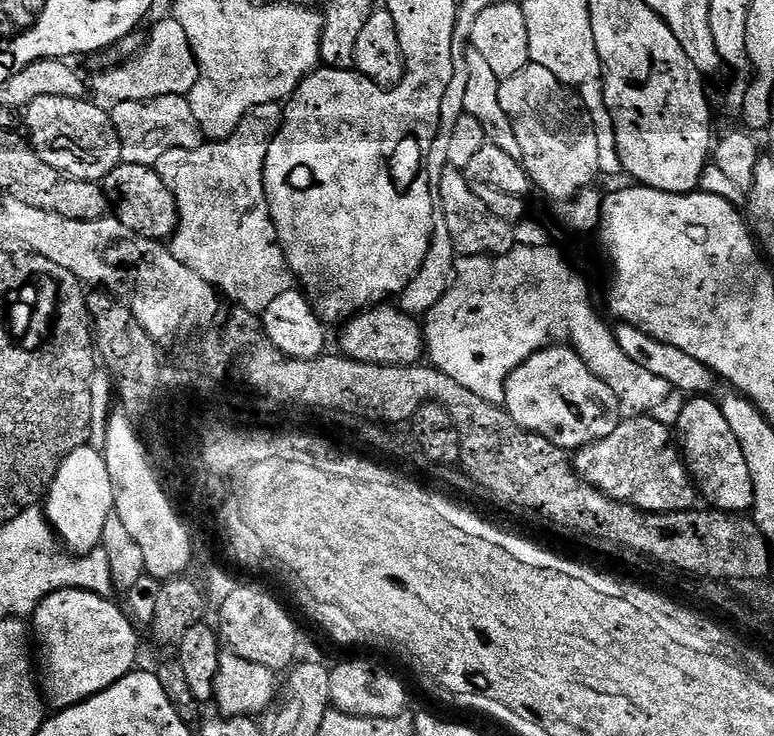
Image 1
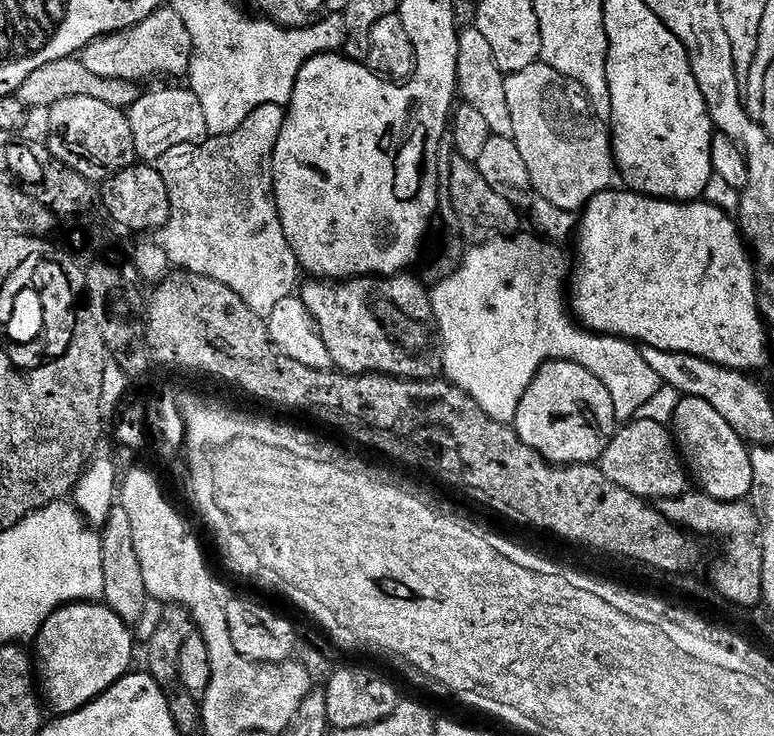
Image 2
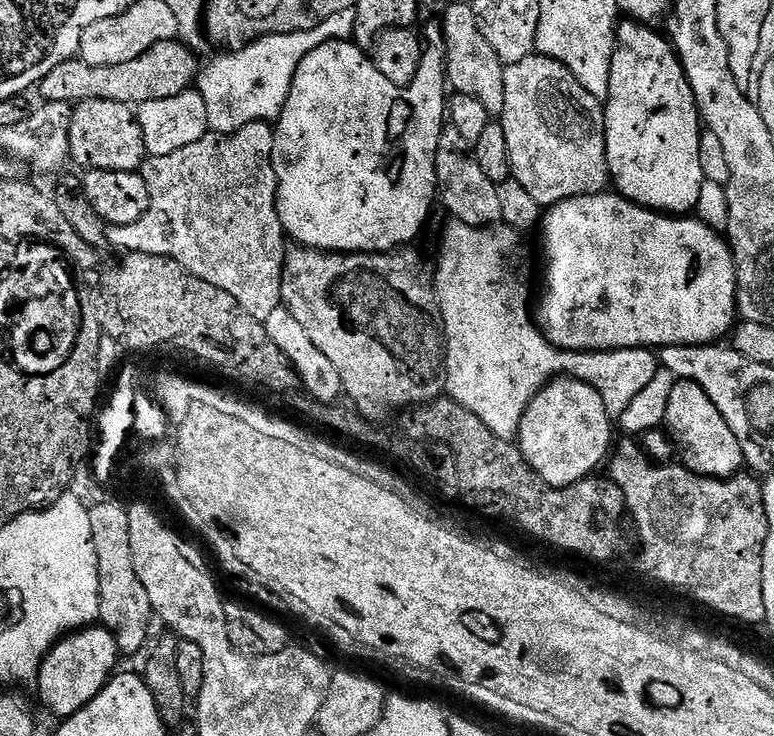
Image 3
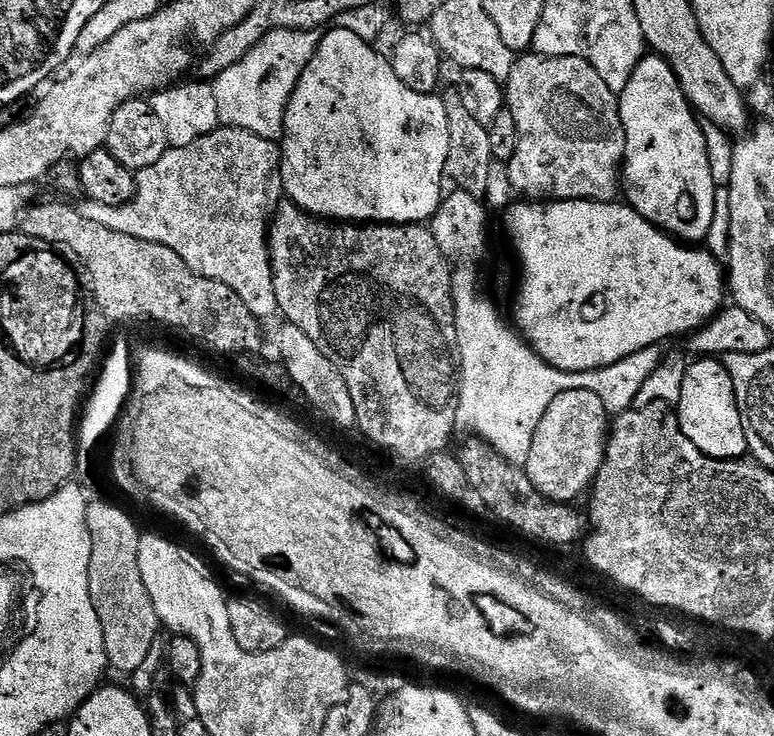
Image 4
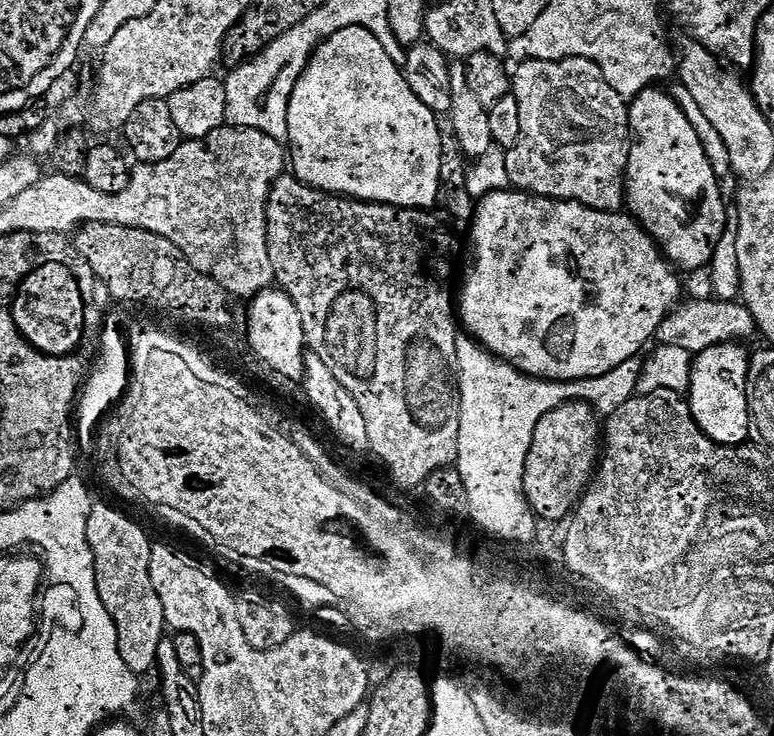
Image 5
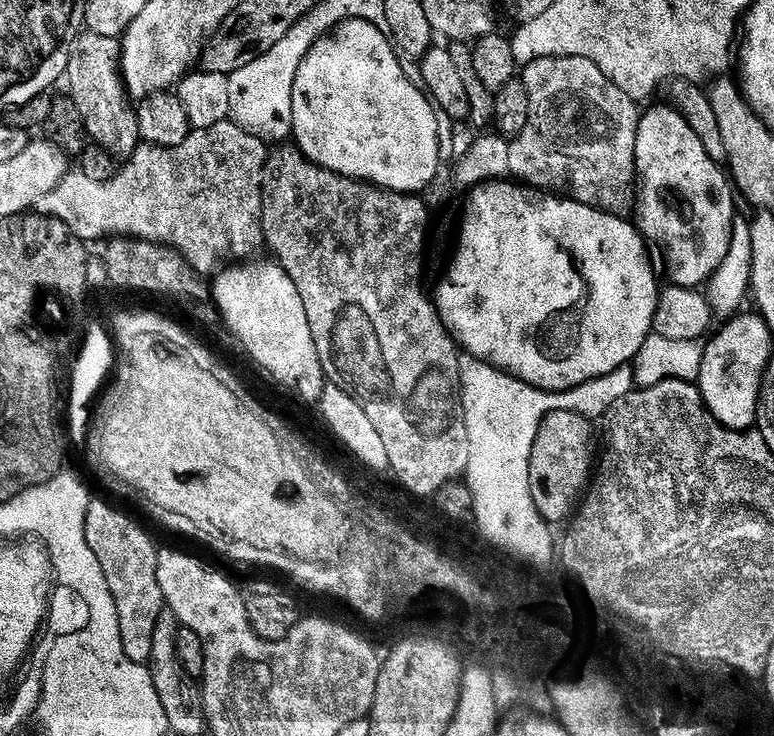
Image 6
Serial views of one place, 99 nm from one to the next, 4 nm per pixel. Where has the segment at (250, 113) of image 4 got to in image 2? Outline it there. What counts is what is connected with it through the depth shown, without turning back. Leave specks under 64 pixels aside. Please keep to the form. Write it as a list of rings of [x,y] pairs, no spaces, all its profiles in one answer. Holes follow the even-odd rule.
[[[224,12],[224,24],[204,24],[204,36],[190,36],[192,57],[186,73],[190,90],[196,95],[202,108],[202,118],[206,120],[209,133],[225,136],[235,130],[258,106],[267,104],[287,105],[292,96],[298,70],[311,56],[319,56],[329,51],[328,36],[317,26],[284,28],[267,18],[255,20],[241,12]]]

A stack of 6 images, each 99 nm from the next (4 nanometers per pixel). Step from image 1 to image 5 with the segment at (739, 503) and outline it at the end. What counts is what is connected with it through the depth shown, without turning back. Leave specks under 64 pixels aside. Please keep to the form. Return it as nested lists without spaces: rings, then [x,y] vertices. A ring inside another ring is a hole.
[[[729,342],[695,353],[686,399],[692,417],[716,444],[738,444],[749,439],[750,352],[743,343]]]

